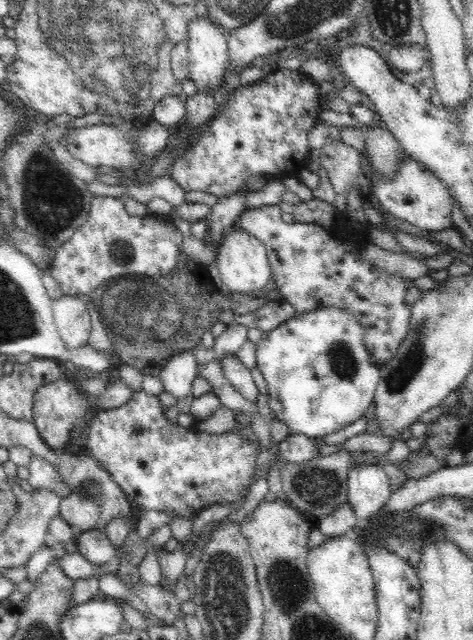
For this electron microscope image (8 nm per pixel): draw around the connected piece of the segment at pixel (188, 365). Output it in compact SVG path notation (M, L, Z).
M194 350L174 354L161 369L159 379L165 392L176 398L186 399L192 394L192 383L198 377Z

